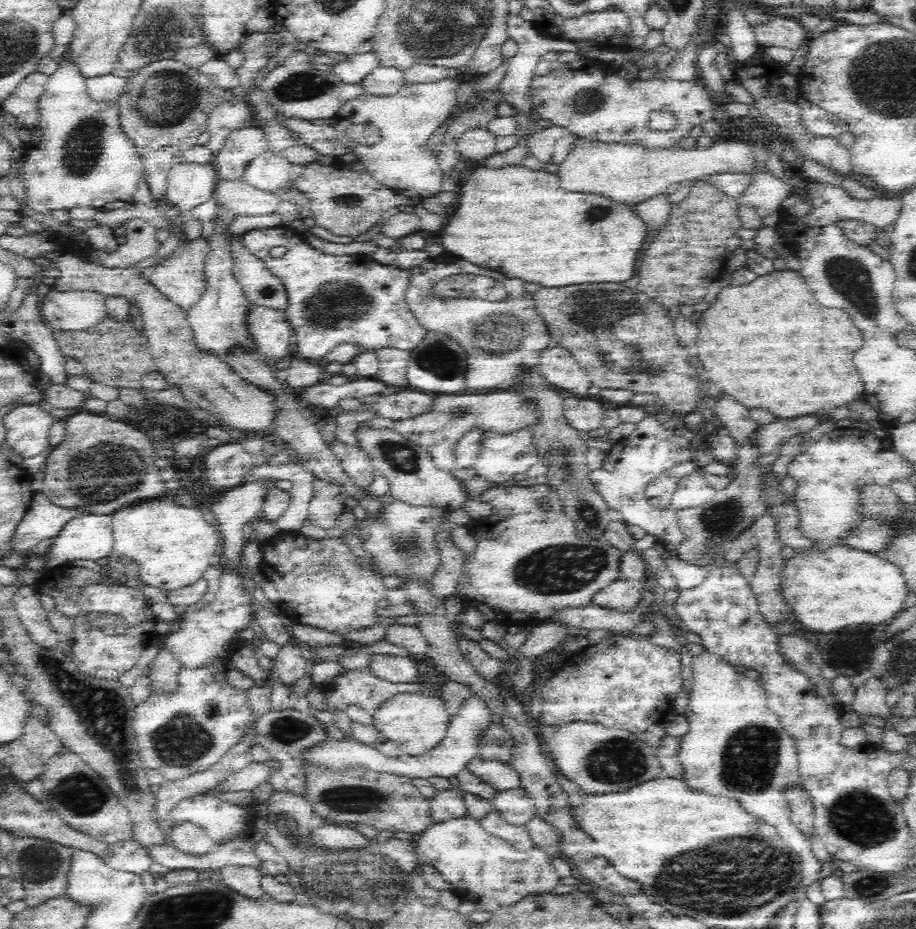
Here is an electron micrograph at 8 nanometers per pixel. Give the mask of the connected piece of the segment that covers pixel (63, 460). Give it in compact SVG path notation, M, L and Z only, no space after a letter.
M76 412L65 418L63 440L45 460L43 494L60 508L81 508L83 514L111 515L140 500L166 495L165 482L154 462L153 442L144 432L122 420Z

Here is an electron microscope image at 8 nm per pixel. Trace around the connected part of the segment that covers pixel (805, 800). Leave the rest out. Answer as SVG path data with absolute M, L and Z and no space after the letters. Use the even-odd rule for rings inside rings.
M792 786L786 790L786 799L790 805L792 824L810 841L814 831L814 809L810 795L801 786Z

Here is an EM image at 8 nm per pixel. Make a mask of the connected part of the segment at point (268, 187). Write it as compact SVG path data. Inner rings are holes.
M266 151L246 165L243 179L264 192L274 193L288 184L290 166L292 164L280 154Z

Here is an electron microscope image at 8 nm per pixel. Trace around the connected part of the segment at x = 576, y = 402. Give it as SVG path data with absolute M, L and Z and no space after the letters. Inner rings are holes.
M578 397L565 398L563 415L567 423L580 433L590 432L602 426L604 408L595 398L579 399Z

